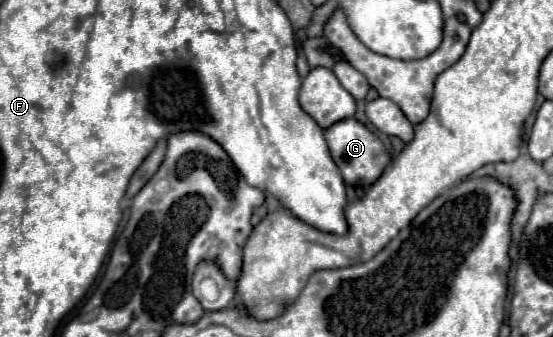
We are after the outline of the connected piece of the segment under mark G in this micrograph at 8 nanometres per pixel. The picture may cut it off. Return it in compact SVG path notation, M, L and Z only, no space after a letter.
M344 119L344 121L334 123L330 129L324 131L324 137L328 141L332 159L338 165L338 169L340 169L346 185L370 187L382 175L384 167L390 163L388 151L384 149L382 141L368 127L364 127L356 119Z

